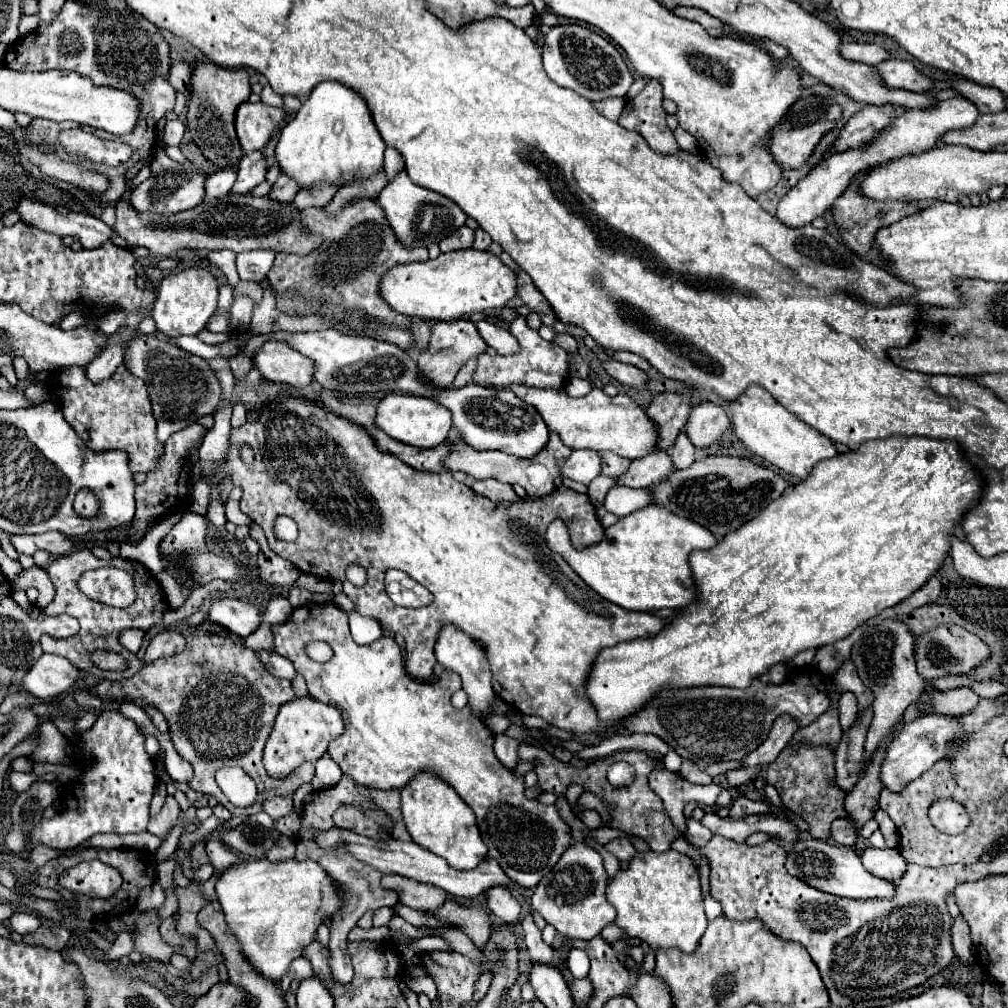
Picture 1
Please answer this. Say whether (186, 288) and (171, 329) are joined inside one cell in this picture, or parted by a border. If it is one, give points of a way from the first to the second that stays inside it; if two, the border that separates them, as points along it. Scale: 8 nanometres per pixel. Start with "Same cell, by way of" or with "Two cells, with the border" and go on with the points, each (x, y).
Same cell, by way of (171, 300), (168, 319), (169, 328)

